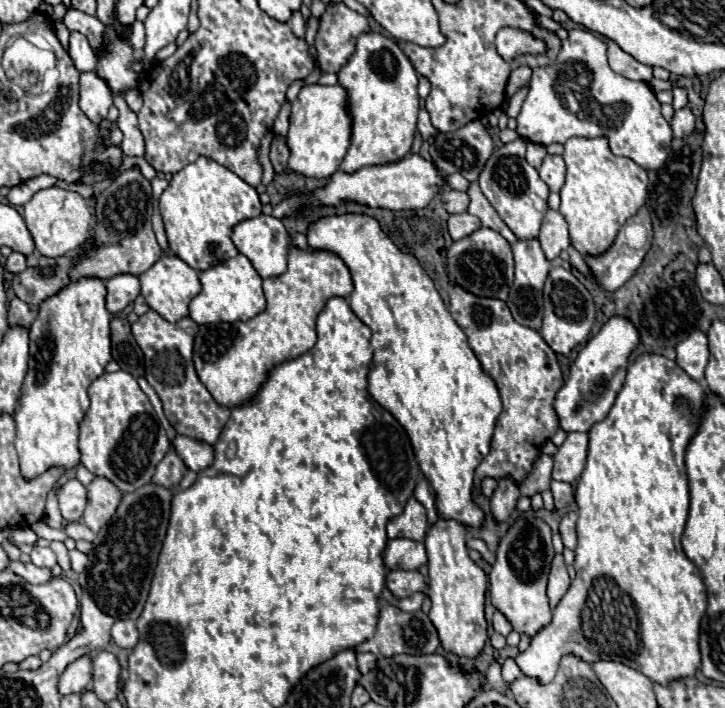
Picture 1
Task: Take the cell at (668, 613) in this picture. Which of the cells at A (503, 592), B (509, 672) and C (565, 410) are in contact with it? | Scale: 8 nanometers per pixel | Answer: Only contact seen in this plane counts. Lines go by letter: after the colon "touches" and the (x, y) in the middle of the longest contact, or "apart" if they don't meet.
A: touches (545, 625)
B: touches (517, 665)
C: touches (614, 399)

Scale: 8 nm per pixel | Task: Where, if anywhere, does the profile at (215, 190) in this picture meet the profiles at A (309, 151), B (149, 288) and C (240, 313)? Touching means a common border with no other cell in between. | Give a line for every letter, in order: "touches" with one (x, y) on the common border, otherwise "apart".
A: apart
B: touches (185, 261)
C: touches (220, 262)

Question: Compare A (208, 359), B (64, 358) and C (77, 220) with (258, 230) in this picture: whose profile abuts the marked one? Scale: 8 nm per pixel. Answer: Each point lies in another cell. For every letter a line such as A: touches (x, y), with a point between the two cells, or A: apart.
A: touches (286, 268)
B: apart
C: apart

